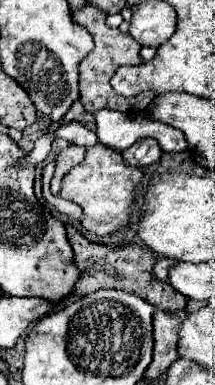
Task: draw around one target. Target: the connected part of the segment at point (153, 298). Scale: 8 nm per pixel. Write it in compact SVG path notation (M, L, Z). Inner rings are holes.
M68 230L68 242L74 252L74 262L80 270L78 284L74 286L74 296L84 296L90 292L96 292L100 288L116 288L116 290L128 290L132 294L138 294L140 298L148 300L154 308L162 308L166 312L178 312L186 310L188 298L184 298L180 292L176 292L168 282L160 282L154 278L152 268L156 262L156 254L148 248L140 248L134 242L126 242L124 246L104 246L86 240L78 230Z

